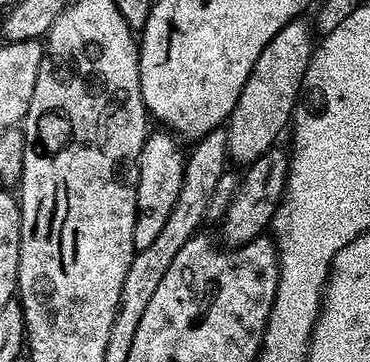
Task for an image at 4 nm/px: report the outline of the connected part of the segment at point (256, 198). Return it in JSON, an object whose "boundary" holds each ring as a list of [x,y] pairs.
{"boundary":[[[274,147],[247,165],[245,178],[241,186],[233,193],[229,206],[225,209],[225,218],[221,221],[221,237],[226,246],[236,247],[251,243],[262,236],[272,226],[275,211],[280,207],[285,194],[285,184],[289,178],[290,154]]]}

